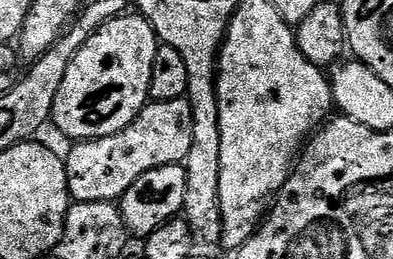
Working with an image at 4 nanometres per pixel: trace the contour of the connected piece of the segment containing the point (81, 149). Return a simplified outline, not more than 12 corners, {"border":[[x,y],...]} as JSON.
{"border":[[191,103],[146,104],[64,158],[74,202],[116,202],[139,175],[182,164]]}

